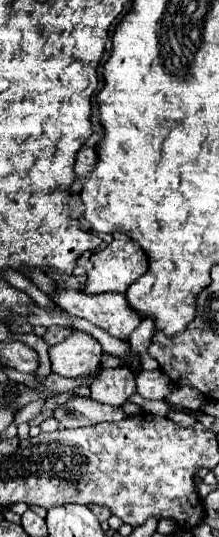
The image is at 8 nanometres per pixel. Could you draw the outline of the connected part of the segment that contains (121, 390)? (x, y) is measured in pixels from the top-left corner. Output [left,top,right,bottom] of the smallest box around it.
[90,368,136,406]

